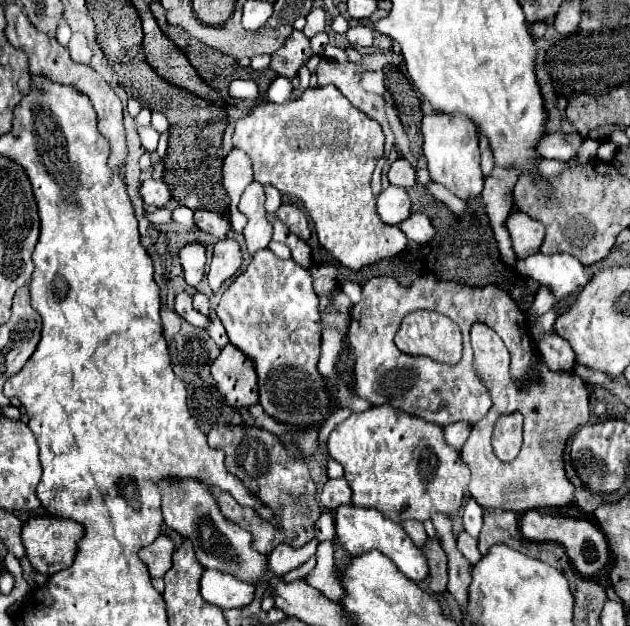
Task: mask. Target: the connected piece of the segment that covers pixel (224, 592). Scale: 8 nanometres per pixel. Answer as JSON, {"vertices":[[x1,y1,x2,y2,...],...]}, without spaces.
{"vertices":[[205,570,201,576,201,596,219,608,245,608,255,596,255,586,219,570]]}

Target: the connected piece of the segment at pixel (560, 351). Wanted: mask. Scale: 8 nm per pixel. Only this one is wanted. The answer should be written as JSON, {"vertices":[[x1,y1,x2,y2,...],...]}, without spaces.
{"vertices":[[555,332,541,334,537,342,537,350,541,352,541,356,545,358,551,370,573,370,575,366,575,354,569,342]]}

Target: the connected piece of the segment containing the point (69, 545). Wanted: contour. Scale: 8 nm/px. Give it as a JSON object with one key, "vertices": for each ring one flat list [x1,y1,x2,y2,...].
{"vertices":[[39,516,39,518,31,518,23,524,23,546,27,550,27,558,31,562,31,566,41,572,41,574,55,574,67,566,73,564,73,558,77,554,77,544,83,536,83,526,73,522,73,520,65,520,65,518,55,518,55,516]]}

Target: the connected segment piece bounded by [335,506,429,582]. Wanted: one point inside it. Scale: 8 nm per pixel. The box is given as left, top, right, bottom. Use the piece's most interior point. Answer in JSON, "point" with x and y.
{"point":[359,530]}

